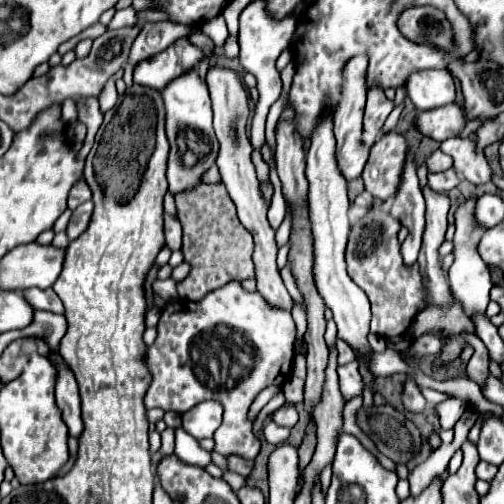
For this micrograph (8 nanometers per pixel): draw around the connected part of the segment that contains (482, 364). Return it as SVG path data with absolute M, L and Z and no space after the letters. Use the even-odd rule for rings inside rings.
M460 334L470 346L474 346L474 356L470 358L470 362L466 364L466 370L468 370L468 378L478 382L478 384L484 384L486 376L488 376L488 350L486 346L482 344L482 340L474 334Z

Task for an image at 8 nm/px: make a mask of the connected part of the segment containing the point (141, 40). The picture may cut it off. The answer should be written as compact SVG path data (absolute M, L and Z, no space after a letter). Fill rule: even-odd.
M146 22L136 36L130 52L130 64L126 66L123 80L130 87L133 84L134 66L140 60L146 60L162 50L166 50L170 44L174 44L180 38L188 38L194 32L194 26L184 26L184 24L174 24L174 22Z

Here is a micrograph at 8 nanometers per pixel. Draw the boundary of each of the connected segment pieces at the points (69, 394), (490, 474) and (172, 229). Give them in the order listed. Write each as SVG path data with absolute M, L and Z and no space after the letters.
M64 366L58 370L58 382L56 382L56 404L60 408L62 420L68 426L68 434L78 438L82 434L82 418L80 418L80 396L78 396L78 384L74 374Z
M480 460L480 464L478 464L478 478L490 482L496 476L496 470L498 470L498 466L492 466L492 464Z
M164 212L164 234L166 234L166 246L170 250L180 250L182 246L182 224L176 216Z

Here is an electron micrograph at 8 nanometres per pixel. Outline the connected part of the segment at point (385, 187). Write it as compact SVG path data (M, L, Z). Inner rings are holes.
M396 130L382 134L378 142L370 148L370 156L364 166L362 178L366 190L374 198L388 200L394 196L402 172L402 162L406 160L406 150L406 140Z

